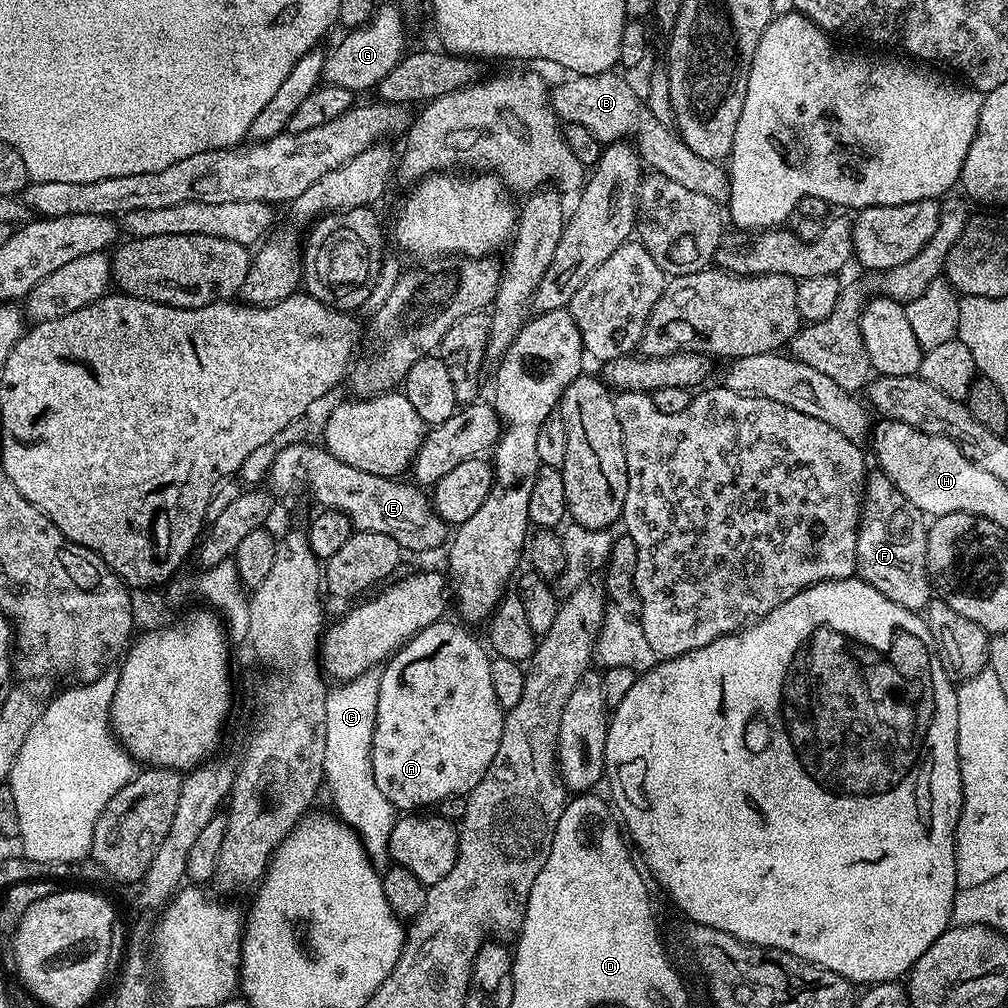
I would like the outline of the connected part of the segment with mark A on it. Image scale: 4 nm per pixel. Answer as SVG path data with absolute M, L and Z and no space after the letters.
M441 618L420 629L380 672L372 769L378 790L390 798L397 810L424 810L427 804L436 806L452 796L467 797L472 788L478 786L482 774L486 774L490 762L494 762L498 742L502 742L506 712L498 706L498 698L494 698L489 649L483 643L480 645L463 623L455 623Z

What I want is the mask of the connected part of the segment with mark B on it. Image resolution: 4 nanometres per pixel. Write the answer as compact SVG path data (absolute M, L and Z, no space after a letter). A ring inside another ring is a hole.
M615 71L594 74L593 76L573 75L568 78L565 84L551 89L550 107L552 111L561 121L586 126L586 130L590 130L590 134L594 134L594 138L598 138L601 145L607 146L623 141L625 138L631 138L634 141L636 151L640 153L641 161L645 165L652 164L648 166L661 172L666 178L670 178L670 182L678 182L694 194L706 194L706 198L711 200L727 201L729 179L725 165L715 160L709 160L707 155L690 150L690 146L686 146L684 140L680 139L675 131L662 126L658 119L654 118L650 110L645 107L645 101L639 95L636 97L635 90L622 77L616 75Z

